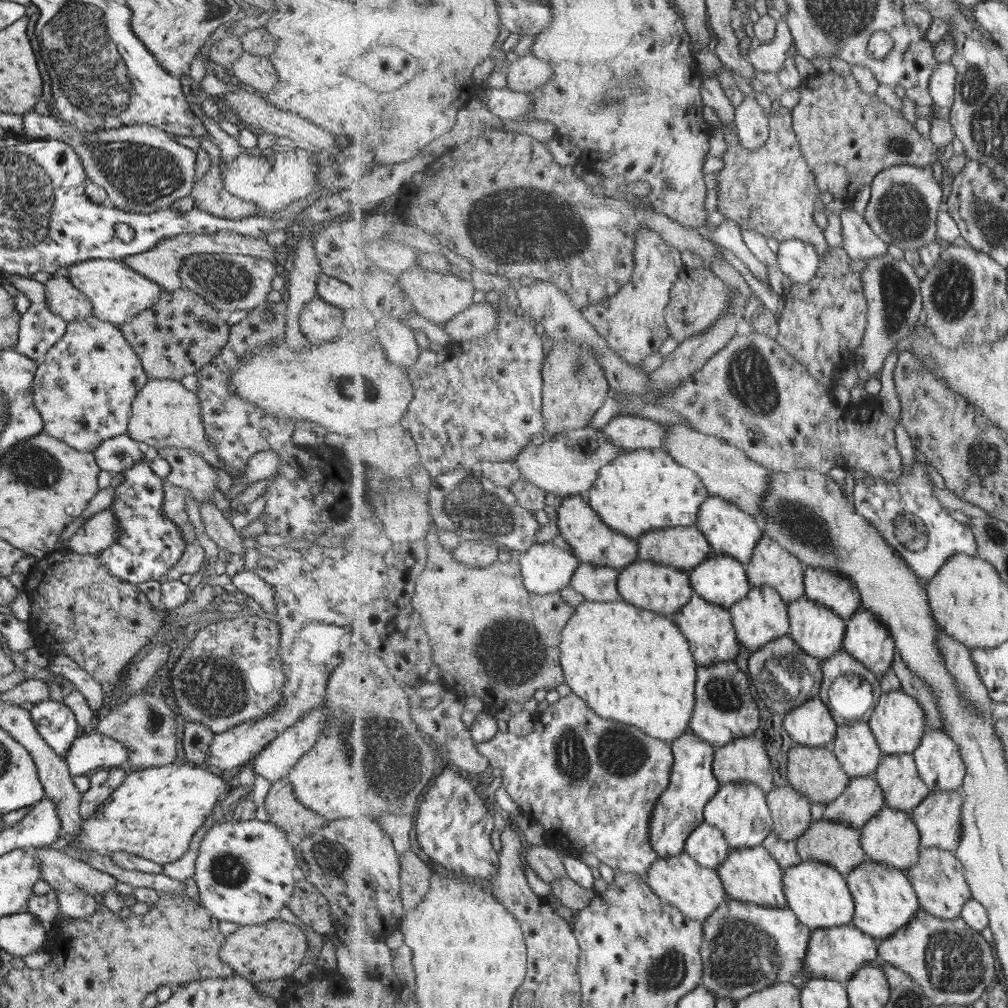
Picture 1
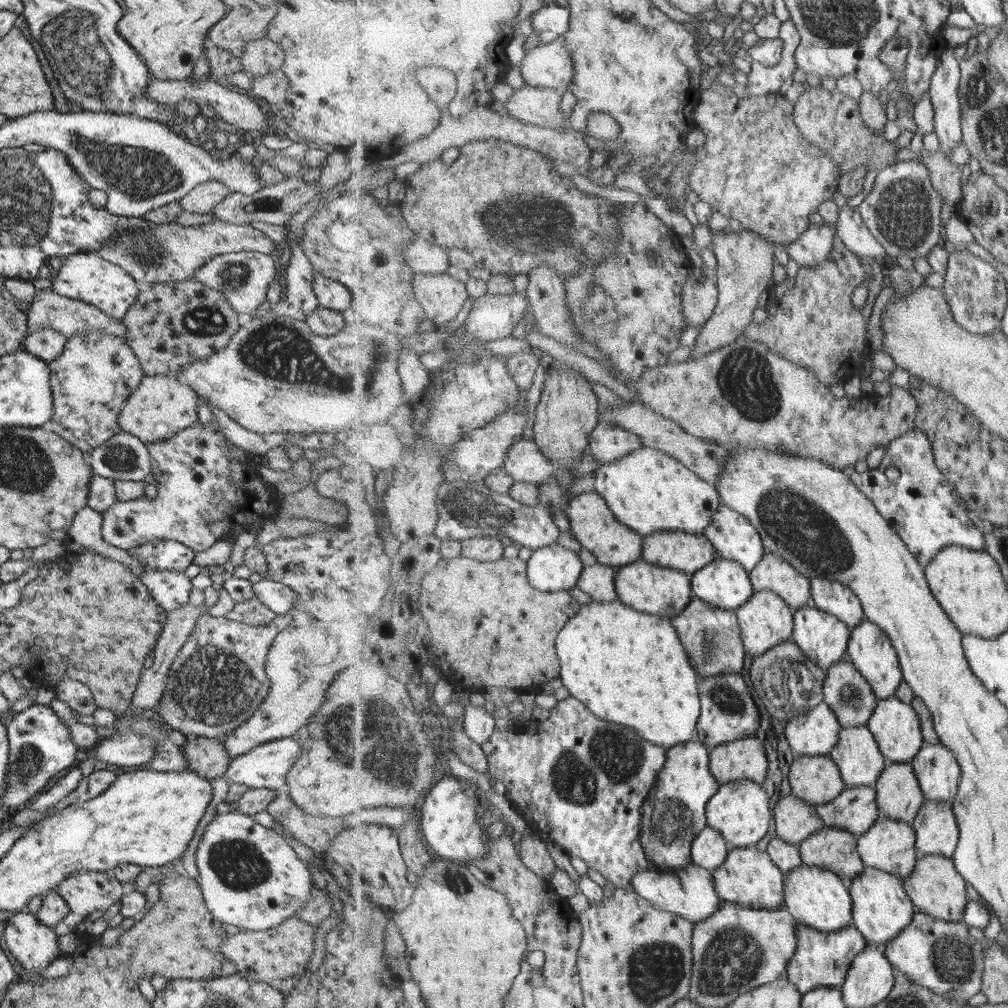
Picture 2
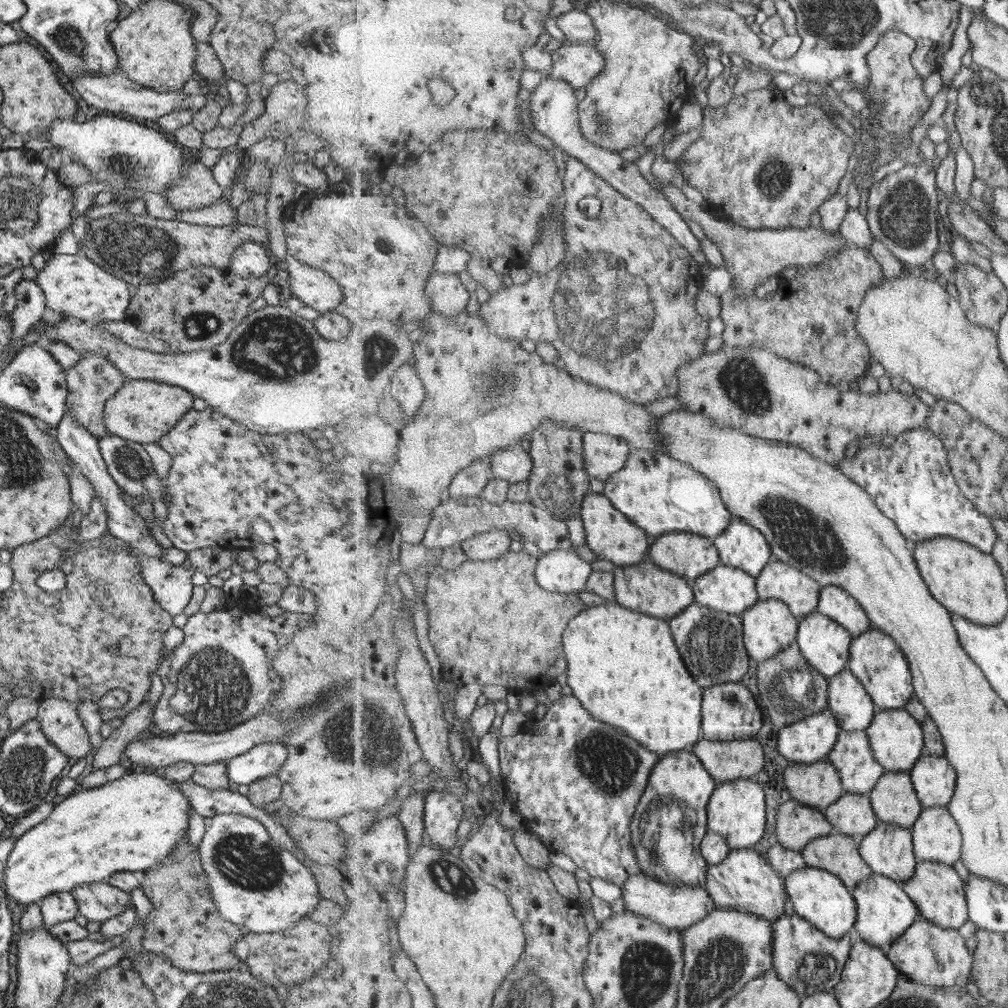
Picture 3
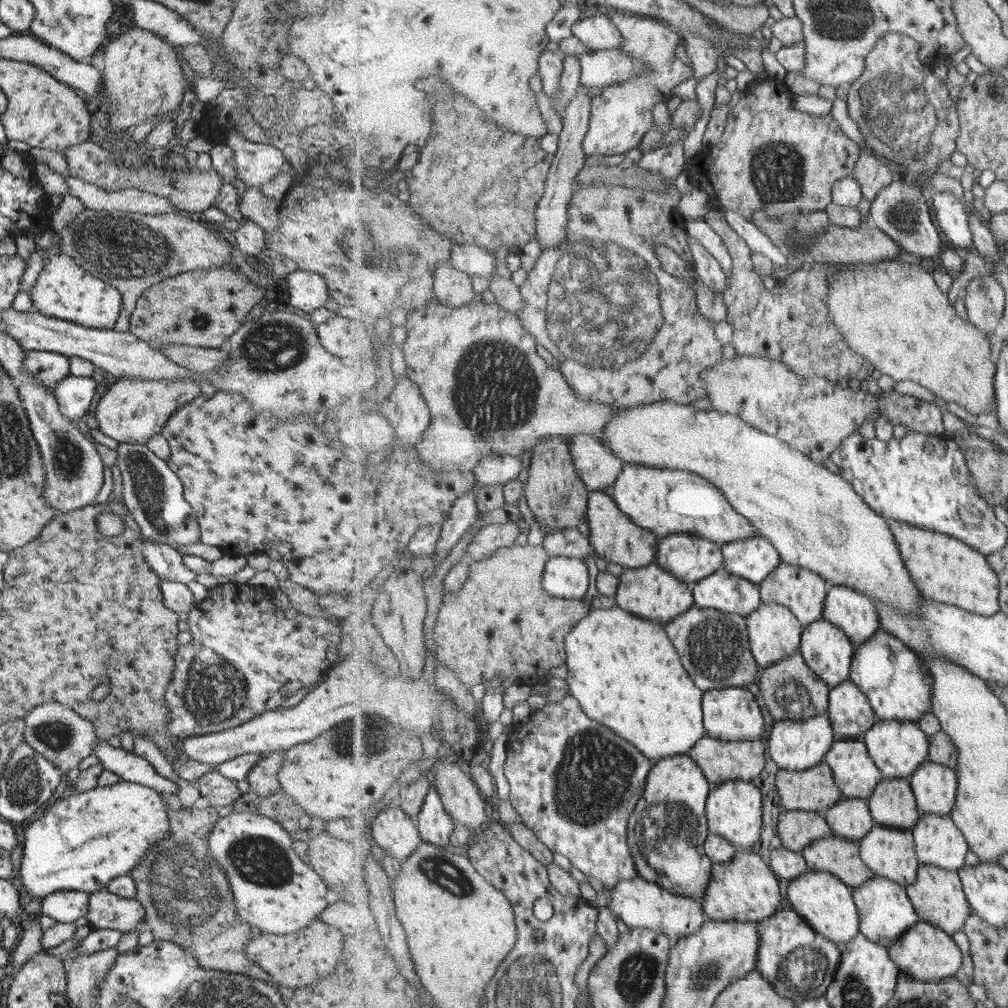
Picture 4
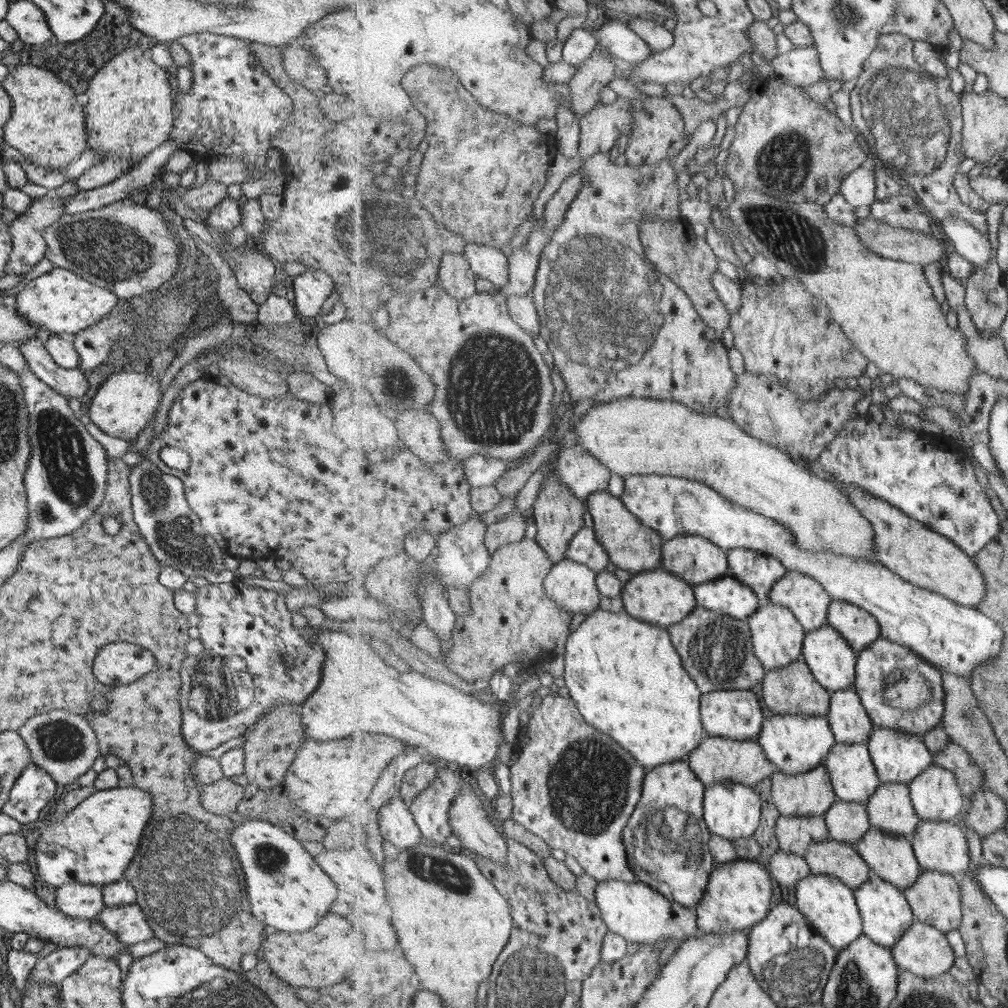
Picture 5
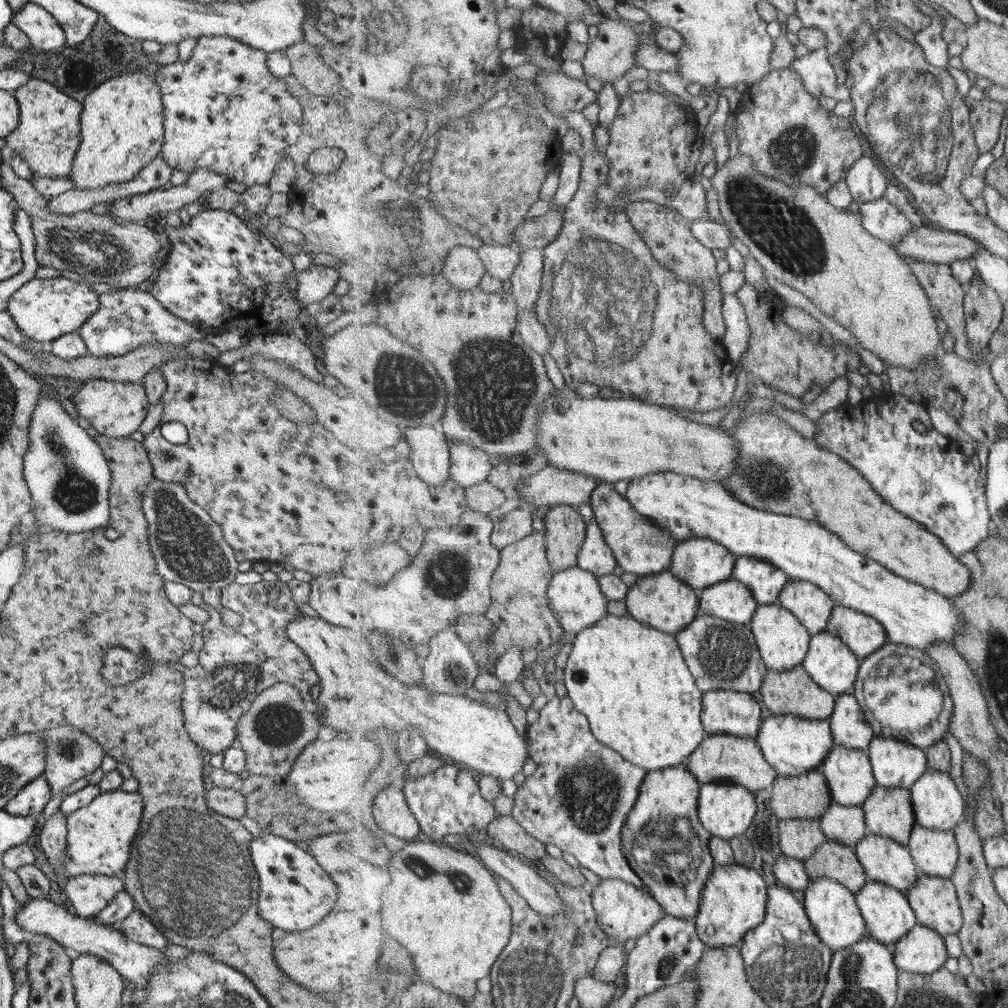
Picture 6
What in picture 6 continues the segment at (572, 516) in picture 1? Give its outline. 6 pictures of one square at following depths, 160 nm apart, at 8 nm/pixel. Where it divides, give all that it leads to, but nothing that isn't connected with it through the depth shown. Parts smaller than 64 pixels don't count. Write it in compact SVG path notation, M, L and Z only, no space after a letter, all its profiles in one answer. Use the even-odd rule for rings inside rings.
M600 482L593 491L591 507L595 520L604 530L605 538L623 570L637 576L653 575L670 570L679 540L673 538L672 532L654 524L651 518L637 512L627 496L615 490L614 483Z

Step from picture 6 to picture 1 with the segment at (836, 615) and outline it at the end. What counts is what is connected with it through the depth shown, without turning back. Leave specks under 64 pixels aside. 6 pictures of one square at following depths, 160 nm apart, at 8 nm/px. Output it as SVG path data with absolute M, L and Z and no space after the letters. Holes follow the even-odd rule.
M805 566L806 598L833 609L846 620L857 614L863 600L856 582L841 572Z

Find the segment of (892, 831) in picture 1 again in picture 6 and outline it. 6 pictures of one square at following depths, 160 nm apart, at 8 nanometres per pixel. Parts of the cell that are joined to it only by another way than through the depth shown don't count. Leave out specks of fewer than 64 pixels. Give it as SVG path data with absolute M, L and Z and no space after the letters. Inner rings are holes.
M869 832L855 849L869 880L880 880L904 892L916 885L920 873L907 845Z

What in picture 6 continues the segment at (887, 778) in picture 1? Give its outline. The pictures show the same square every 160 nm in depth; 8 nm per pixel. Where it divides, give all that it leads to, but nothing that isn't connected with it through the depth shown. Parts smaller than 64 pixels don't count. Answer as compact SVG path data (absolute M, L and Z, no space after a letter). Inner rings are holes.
M877 785L863 807L870 833L888 836L902 845L910 843L917 823L911 789Z

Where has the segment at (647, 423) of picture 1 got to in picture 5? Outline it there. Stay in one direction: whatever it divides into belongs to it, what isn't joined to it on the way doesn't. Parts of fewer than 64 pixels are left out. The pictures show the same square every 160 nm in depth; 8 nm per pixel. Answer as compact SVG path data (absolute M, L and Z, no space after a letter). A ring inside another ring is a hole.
M577 444L560 451L555 469L558 479L562 480L562 483L566 484L577 498L585 500L597 491L607 491L609 480L613 475L600 460L597 460L588 450Z

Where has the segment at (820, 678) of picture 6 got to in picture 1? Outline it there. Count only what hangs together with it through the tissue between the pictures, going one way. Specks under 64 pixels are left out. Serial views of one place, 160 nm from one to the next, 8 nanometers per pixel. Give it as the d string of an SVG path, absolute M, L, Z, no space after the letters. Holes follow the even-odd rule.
M801 598L788 605L790 635L805 653L819 658L822 662L839 654L844 648L847 620L839 616L833 609L819 604L809 598Z

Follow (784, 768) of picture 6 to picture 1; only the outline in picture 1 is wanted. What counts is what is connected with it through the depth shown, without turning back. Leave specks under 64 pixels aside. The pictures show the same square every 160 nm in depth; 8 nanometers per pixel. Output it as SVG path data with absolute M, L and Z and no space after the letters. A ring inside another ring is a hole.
M820 696L782 716L782 719L790 738L803 746L831 747L836 739L837 722Z

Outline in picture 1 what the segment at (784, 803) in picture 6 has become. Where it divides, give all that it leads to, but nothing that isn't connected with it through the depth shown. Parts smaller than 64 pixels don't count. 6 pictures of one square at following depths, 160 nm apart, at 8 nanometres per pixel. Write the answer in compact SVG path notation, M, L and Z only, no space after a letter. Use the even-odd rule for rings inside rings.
M797 743L789 749L787 760L789 783L813 803L830 803L837 800L852 779L849 774L845 773L832 747L803 746Z

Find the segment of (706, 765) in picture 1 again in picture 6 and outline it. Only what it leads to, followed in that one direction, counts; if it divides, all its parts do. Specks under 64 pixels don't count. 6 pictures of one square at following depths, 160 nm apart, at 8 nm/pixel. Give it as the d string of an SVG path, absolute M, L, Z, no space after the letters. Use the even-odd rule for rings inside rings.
M686 765L667 768L665 771L649 771L622 832L622 849L634 871L644 880L667 914L683 919L695 918L701 912L702 896L715 867L710 851L713 836L702 824L698 813L701 787L700 781Z

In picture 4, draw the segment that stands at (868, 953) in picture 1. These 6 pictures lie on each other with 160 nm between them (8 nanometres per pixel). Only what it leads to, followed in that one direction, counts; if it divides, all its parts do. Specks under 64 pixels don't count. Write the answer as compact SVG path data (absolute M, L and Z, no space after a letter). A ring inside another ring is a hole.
M790 906L780 908L776 915L758 923L760 947L757 970L776 991L798 1005L824 996L835 978L843 956L843 947L825 938Z

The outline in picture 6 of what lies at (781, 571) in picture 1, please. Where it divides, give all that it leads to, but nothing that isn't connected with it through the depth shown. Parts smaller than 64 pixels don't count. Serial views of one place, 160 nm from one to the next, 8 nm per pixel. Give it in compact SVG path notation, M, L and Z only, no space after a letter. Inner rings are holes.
M793 579L784 588L779 604L789 609L812 635L828 630L836 601L816 584Z

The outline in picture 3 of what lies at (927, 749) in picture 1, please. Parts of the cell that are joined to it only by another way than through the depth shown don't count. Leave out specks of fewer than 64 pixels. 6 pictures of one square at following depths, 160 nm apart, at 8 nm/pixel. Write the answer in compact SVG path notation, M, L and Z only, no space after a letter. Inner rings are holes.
M925 752L910 774L924 808L947 807L952 802L957 774L945 755Z

